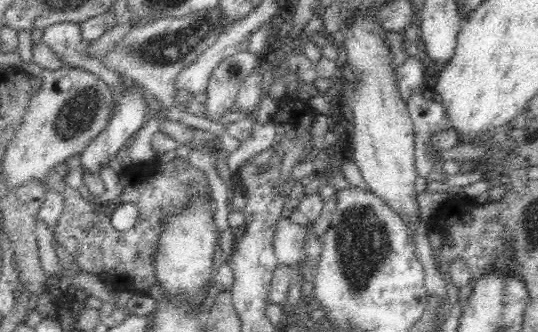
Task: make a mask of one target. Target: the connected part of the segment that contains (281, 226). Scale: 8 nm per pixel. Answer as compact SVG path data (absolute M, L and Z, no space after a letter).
M281 218L275 224L274 252L278 264L293 266L301 260L305 244L306 227L296 224L289 218Z

